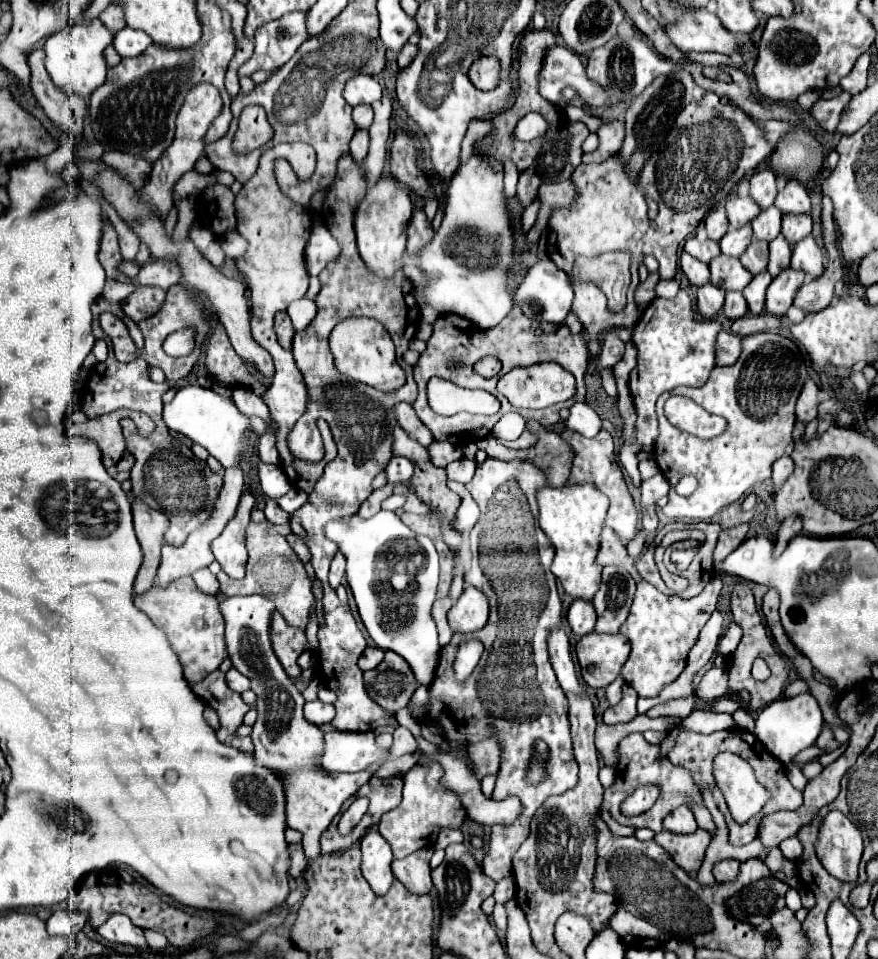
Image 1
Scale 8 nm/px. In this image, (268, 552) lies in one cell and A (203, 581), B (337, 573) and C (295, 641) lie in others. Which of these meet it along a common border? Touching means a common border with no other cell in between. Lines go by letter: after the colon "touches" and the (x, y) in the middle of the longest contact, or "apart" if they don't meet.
A: touches (219, 585)
B: apart
C: touches (288, 622)

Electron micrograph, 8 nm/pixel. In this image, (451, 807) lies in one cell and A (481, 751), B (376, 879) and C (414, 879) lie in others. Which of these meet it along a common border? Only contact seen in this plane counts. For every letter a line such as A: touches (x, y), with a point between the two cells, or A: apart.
A: apart
B: touches (386, 840)
C: touches (413, 852)

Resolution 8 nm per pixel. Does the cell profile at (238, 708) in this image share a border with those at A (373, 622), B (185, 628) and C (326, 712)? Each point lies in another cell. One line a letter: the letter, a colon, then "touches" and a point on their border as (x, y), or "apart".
A: apart
B: touches (204, 677)
C: apart

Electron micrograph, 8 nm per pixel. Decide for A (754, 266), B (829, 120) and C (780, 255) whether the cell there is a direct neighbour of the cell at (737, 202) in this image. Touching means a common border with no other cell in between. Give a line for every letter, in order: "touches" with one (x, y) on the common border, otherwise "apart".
A: apart
B: apart
C: apart

